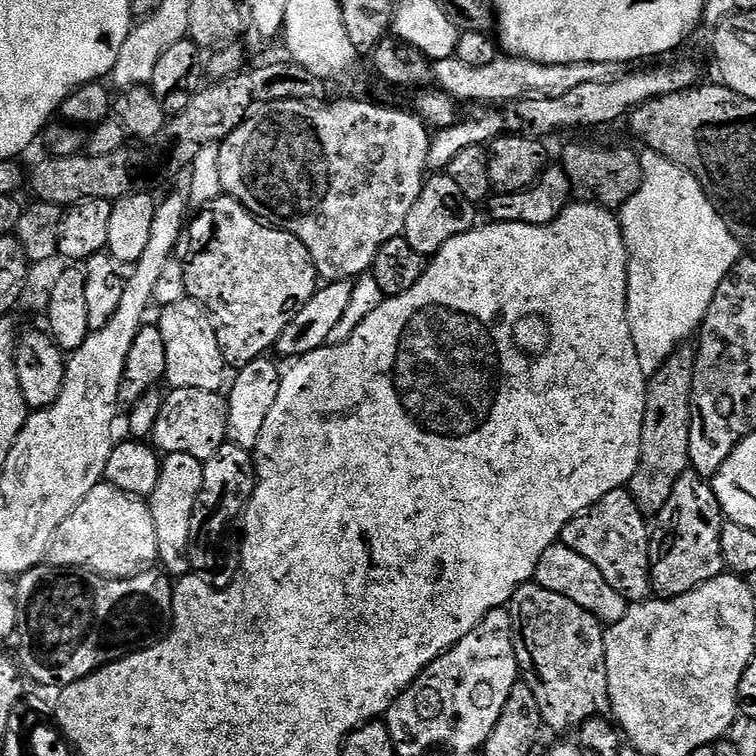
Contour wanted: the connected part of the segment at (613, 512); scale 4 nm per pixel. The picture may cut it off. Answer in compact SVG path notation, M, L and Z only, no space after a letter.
M627 487L606 494L606 498L598 501L593 508L575 516L562 530L559 543L574 550L574 554L582 554L582 558L594 562L594 566L602 570L606 582L610 582L622 598L643 602L653 595L652 559L648 553L650 524Z

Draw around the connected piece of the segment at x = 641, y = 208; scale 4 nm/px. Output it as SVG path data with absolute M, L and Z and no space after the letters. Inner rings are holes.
M644 150L639 153L639 157L644 177L635 194L619 209L618 219L624 235L624 245L628 251L628 321L630 322L630 334L634 338L634 346L642 370L646 374L651 374L664 365L669 354L675 352L685 342L691 341L688 340L691 336L693 339L697 335L700 325L704 323L706 314L710 310L710 302L714 302L714 294L718 290L718 286L722 286L726 274L730 274L732 267L742 259L742 249L734 238L734 234L728 229L726 222L720 216L719 210L712 205L712 199L706 195L704 186L698 182L698 178L694 178L682 166L670 162L657 152Z

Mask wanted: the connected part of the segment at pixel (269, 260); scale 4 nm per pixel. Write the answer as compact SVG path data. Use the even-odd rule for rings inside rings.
M222 194L214 198L214 202L199 209L195 215L187 225L186 239L182 244L186 290L188 296L197 304L204 305L208 315L212 317L225 365L232 367L233 364L233 369L239 370L275 349L282 330L286 330L286 326L290 326L302 306L310 302L318 287L316 263L310 250L306 250L306 246L302 246L302 242L298 242L294 234L264 223L250 214L246 206L242 206L242 202L238 202L233 196Z

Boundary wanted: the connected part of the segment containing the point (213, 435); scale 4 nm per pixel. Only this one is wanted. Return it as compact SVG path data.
M173 388L165 395L162 414L150 437L151 443L164 454L190 454L201 462L214 458L214 453L228 439L228 402L220 392Z

